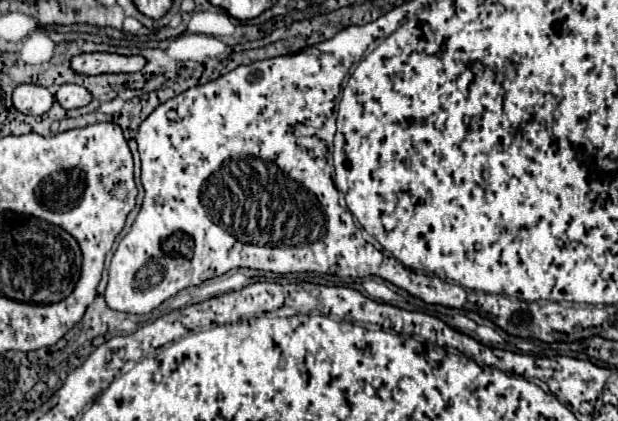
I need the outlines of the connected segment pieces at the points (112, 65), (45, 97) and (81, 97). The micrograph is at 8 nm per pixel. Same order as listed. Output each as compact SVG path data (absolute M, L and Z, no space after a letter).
M80 53L72 57L70 67L78 75L136 73L144 67L144 57L126 57L118 53Z
M18 85L12 95L14 107L24 115L44 115L54 103L50 89L40 85Z
M62 85L56 93L56 101L64 109L78 109L78 107L88 105L92 101L92 95L88 89L80 87L80 85Z

